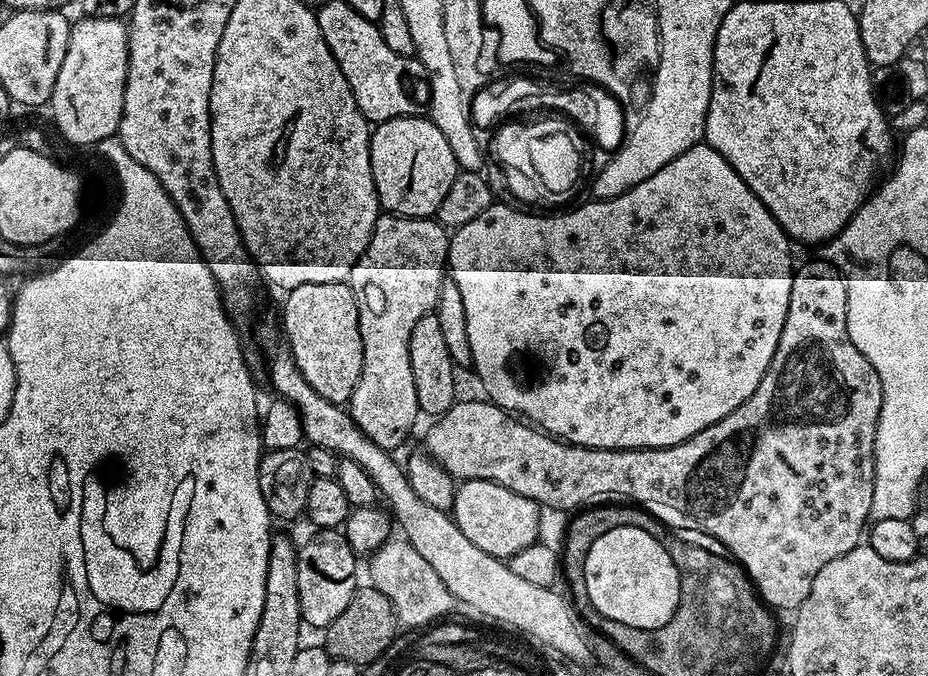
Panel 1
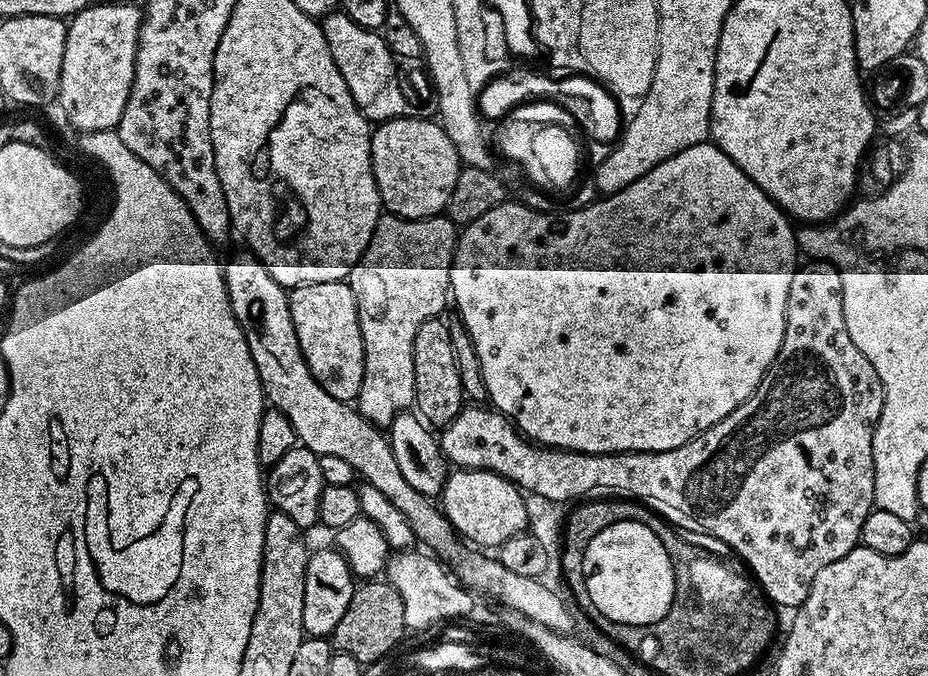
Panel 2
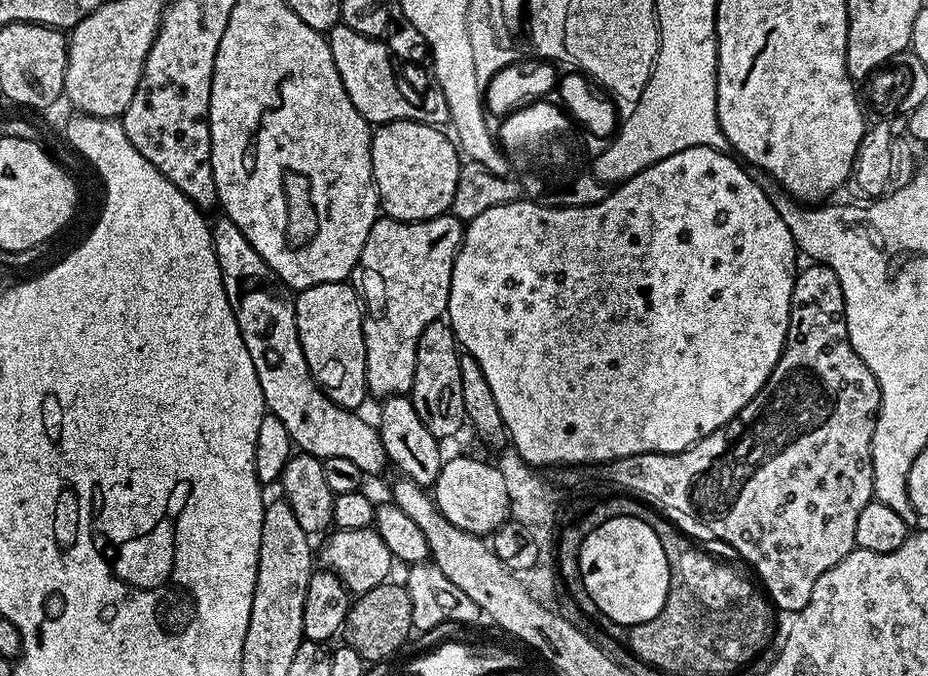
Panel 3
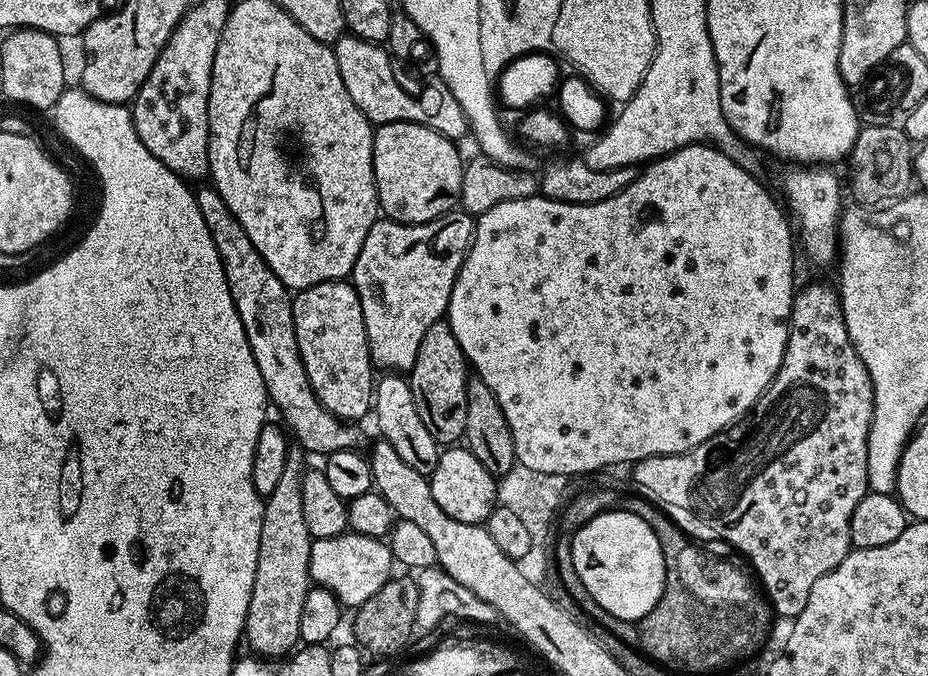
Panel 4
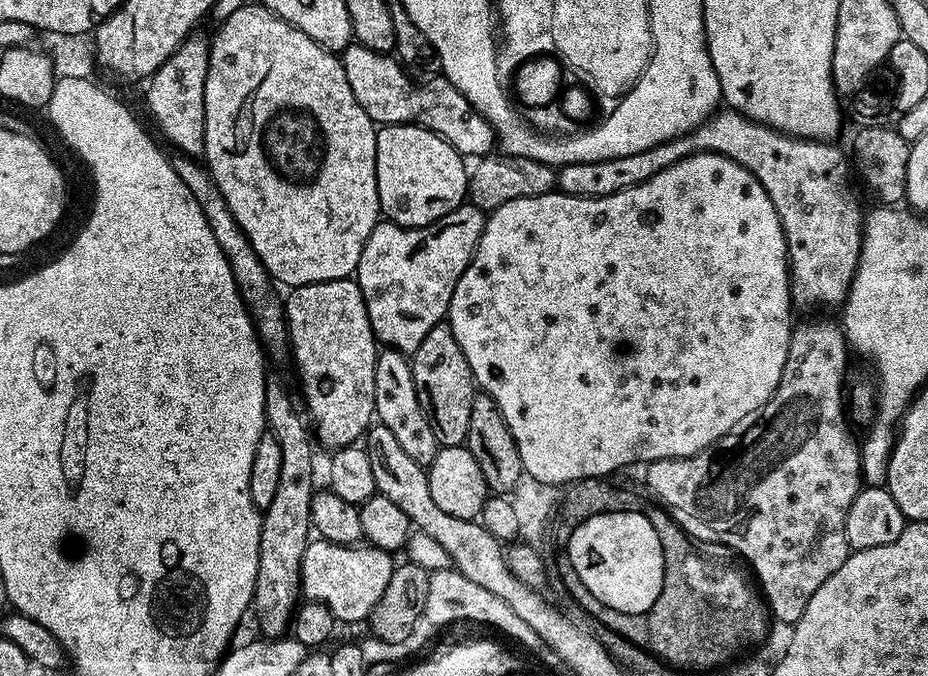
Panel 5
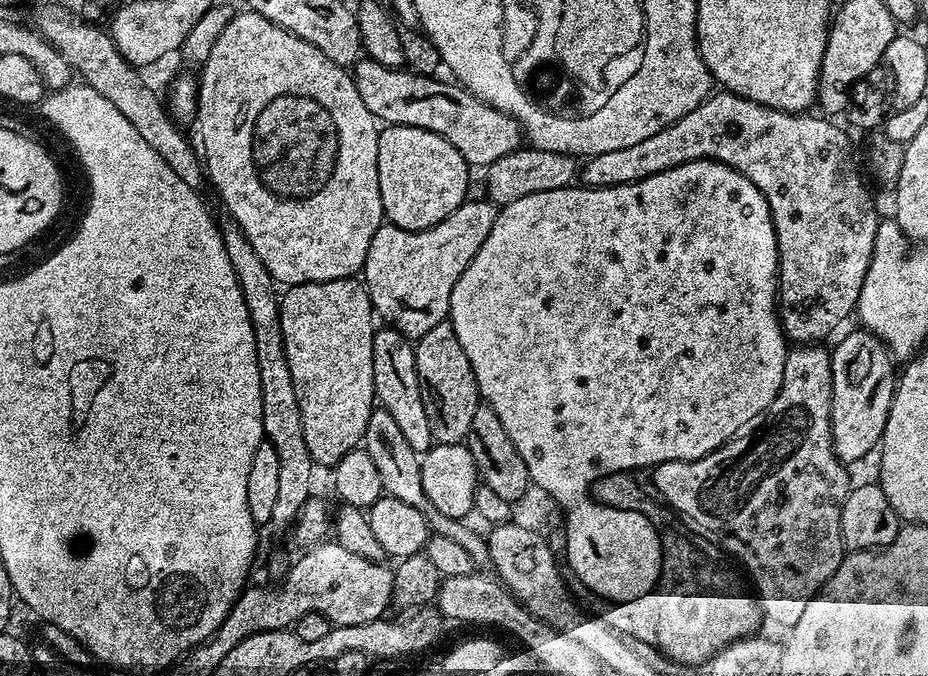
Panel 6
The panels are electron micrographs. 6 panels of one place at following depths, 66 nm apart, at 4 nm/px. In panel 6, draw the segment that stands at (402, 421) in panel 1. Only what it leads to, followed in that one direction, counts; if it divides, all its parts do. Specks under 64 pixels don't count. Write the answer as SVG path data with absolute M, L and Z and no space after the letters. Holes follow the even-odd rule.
M469 198L458 210L454 210L454 214L450 214L433 228L402 230L387 222L381 224L370 242L370 250L366 250L366 262L362 269L362 283L368 290L373 313L379 319L381 316L384 319L381 321L387 327L397 328L403 336L409 338L419 338L426 334L426 330L438 326L438 322L449 319L450 294L454 294L458 278L462 278L474 254L478 254L482 242L486 242L486 234L494 230L497 211L497 205L487 198Z

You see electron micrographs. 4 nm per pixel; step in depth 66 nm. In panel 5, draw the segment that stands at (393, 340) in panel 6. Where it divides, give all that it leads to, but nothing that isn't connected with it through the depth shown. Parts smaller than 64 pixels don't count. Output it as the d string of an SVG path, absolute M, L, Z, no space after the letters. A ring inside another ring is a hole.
M385 347L379 353L374 370L374 402L376 403L375 419L386 430L391 430L394 438L402 445L402 451L414 462L430 465L434 462L438 445L434 438L434 430L430 430L430 422L418 402L418 390L414 390L414 374L409 357L396 349Z

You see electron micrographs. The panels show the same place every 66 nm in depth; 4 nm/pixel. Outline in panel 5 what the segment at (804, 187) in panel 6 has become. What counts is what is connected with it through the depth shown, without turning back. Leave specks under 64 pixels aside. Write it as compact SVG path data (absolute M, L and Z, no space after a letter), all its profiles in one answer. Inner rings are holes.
M730 107L723 110L717 110L702 121L693 132L687 132L685 136L674 138L670 142L662 142L658 146L654 146L650 150L642 150L642 154L626 154L626 158L610 158L606 162L574 162L573 164L565 164L558 172L558 188L559 191L566 193L568 196L577 196L578 198L598 198L599 196L609 196L610 194L618 194L622 190L626 190L630 186L638 186L642 182L646 182L650 178L654 178L654 174L658 174L662 170L666 170L670 166L674 166L674 162L678 162L687 156L694 156L697 152L717 152L726 158L730 158L734 162L738 162L746 170L750 170L750 174L754 174L754 178L758 178L758 182L766 190L766 194L770 198L770 202L774 202L776 213L780 219L780 225L784 231L786 238L786 246L788 247L788 275L790 277L790 291L792 293L792 303L797 309L800 308L820 308L823 304L843 305L848 299L848 291L852 285L852 279L856 273L858 266L858 258L860 257L860 247L862 246L862 238L864 237L864 217L865 213L860 212L860 204L856 201L856 196L852 193L852 184L848 181L848 164L850 168L850 160L844 157L844 152L840 148L835 148L832 142L817 142L814 140L802 140L798 136L787 136L784 132L777 132L775 128L766 128L762 124L757 124L754 120L747 120L740 112L735 112Z

